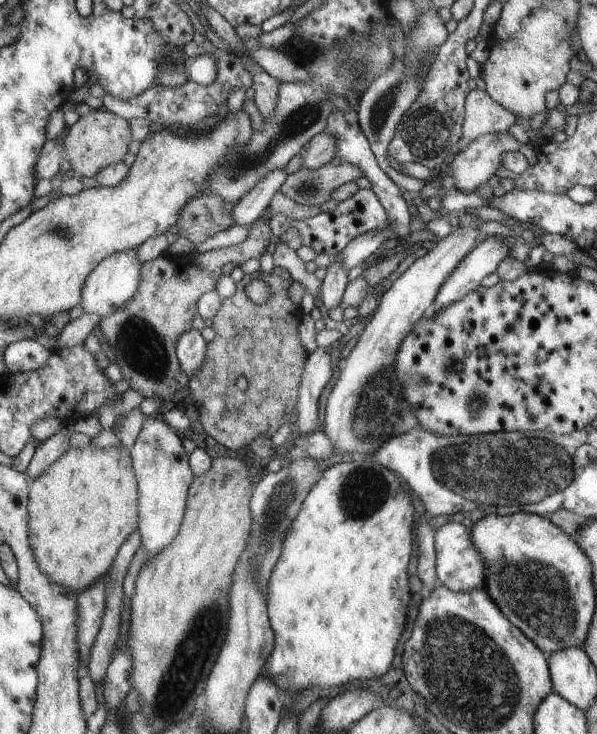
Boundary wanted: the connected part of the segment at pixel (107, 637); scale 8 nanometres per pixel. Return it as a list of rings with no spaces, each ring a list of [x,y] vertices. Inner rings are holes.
[[[135,529],[125,538],[125,542],[119,546],[119,550],[117,550],[117,554],[115,554],[115,558],[111,561],[109,570],[107,570],[107,578],[105,578],[105,612],[103,612],[97,636],[95,636],[93,644],[91,644],[91,652],[89,652],[89,660],[87,660],[89,676],[95,683],[101,684],[103,678],[105,678],[107,665],[109,664],[114,648],[113,645],[115,644],[115,640],[117,640],[119,625],[121,624],[120,609],[123,599],[121,582],[123,582],[123,576],[125,576],[125,572],[127,572],[127,566],[129,566],[133,554],[135,554],[135,551],[140,547],[140,544],[141,536],[138,533],[138,529]]]

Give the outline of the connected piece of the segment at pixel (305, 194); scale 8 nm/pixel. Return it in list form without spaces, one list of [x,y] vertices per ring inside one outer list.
[[[329,162],[315,169],[299,168],[297,171],[285,177],[279,191],[283,196],[287,196],[289,200],[293,200],[297,204],[303,204],[303,206],[319,206],[325,200],[331,198],[331,192],[335,188],[341,186],[343,183],[355,181],[362,176],[361,168],[357,168],[353,164],[339,163],[334,166]]]

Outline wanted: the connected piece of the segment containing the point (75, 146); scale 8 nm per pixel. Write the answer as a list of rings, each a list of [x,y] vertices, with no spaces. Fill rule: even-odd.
[[[105,108],[90,111],[71,124],[63,139],[66,161],[77,176],[92,177],[103,168],[119,162],[125,156],[131,144],[133,130],[129,130],[127,119],[117,116]]]

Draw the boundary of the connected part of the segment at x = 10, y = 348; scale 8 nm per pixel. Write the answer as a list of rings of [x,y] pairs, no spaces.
[[[23,339],[5,346],[2,354],[3,371],[8,374],[31,372],[45,364],[50,350],[35,339]]]

